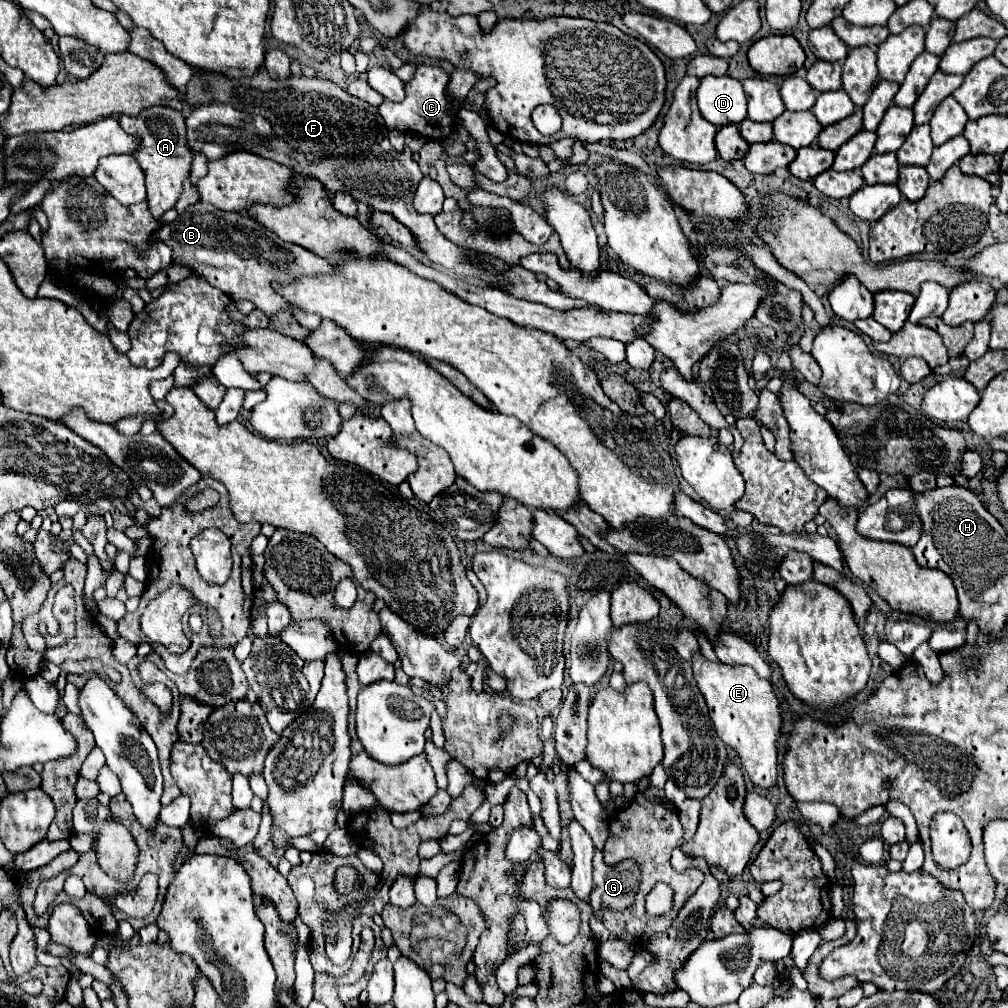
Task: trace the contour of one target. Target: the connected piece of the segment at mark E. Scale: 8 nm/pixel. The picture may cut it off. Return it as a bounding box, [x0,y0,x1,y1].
[693,656,783,788]

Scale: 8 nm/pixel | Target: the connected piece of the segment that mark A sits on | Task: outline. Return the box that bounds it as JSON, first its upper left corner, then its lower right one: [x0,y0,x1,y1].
[119,108,193,220]

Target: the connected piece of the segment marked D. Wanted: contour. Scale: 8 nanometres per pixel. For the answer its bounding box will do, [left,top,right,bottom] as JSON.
[697,76,747,128]

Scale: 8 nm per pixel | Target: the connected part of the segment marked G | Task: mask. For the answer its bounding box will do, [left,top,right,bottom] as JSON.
[591,852,639,910]

